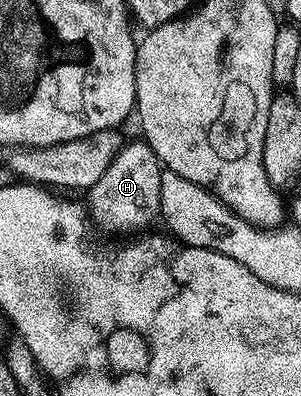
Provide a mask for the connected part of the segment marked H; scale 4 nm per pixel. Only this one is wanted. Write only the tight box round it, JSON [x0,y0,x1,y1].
[86,138,161,232]

